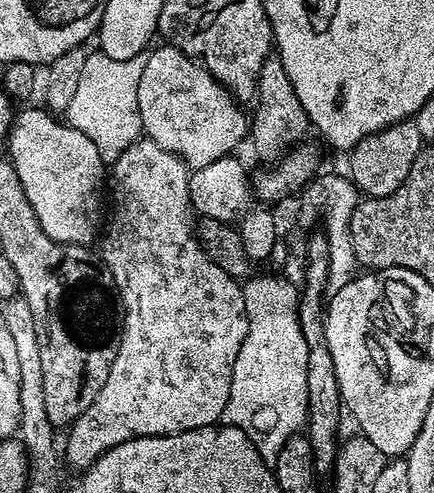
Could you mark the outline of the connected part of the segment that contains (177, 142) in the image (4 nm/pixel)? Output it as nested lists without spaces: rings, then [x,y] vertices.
[[[169,44],[150,52],[138,83],[138,108],[140,108],[143,135],[162,150],[170,150],[189,169],[195,170],[235,153],[240,143],[245,143],[250,132],[247,113],[240,112],[241,105],[223,84],[218,83],[188,53]]]

